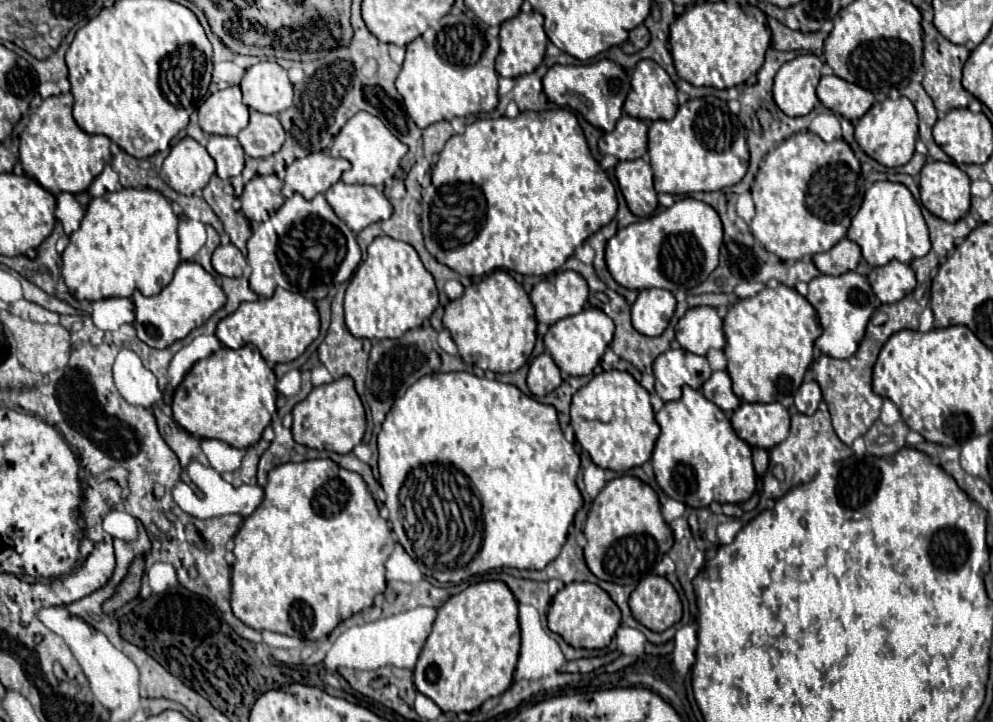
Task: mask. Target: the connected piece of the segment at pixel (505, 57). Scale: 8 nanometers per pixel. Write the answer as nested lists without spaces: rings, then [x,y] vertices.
[[[537,11],[515,15],[513,19],[501,25],[499,39],[500,53],[495,69],[501,77],[519,77],[535,71],[535,67],[539,67],[539,63],[545,57],[545,45],[547,45],[547,35],[543,31],[543,15]]]

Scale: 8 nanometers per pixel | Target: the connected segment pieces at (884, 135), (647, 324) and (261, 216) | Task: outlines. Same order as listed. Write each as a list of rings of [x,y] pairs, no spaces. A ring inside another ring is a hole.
[[[907,97],[885,99],[883,103],[875,103],[871,111],[867,111],[855,125],[855,139],[859,147],[885,167],[901,167],[909,163],[909,159],[915,153],[917,137],[919,137],[919,117],[913,103]]]
[[[643,289],[639,291],[637,301],[631,307],[631,321],[633,327],[647,337],[659,337],[673,313],[675,313],[677,301],[671,291],[667,289]]]
[[[277,175],[253,177],[243,189],[241,213],[255,223],[267,221],[285,203],[281,187],[283,181]]]

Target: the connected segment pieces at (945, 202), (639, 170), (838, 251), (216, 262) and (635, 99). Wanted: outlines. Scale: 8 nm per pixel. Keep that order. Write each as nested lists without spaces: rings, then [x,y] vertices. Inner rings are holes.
[[[929,161],[921,169],[921,203],[947,223],[959,221],[969,211],[969,177],[955,165]]]
[[[645,159],[619,161],[615,177],[633,215],[649,217],[657,209],[659,201],[653,189],[653,171]]]
[[[847,237],[841,239],[833,249],[813,255],[815,267],[821,273],[833,275],[833,277],[839,277],[847,271],[855,271],[859,261],[861,261],[861,247]]]
[[[219,245],[215,251],[213,251],[213,269],[223,275],[223,277],[241,277],[245,273],[245,267],[247,267],[247,261],[245,257],[241,255],[241,251],[235,247],[235,245]]]
[[[651,59],[637,63],[631,77],[631,91],[625,99],[625,113],[643,121],[673,119],[677,111],[677,87],[671,77]]]

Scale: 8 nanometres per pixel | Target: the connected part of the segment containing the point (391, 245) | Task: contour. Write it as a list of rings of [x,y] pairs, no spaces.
[[[377,237],[367,249],[367,259],[353,273],[349,287],[345,291],[345,323],[353,337],[365,339],[397,339],[409,329],[417,329],[439,305],[437,287],[433,275],[423,267],[417,251],[403,241],[391,237]]]

